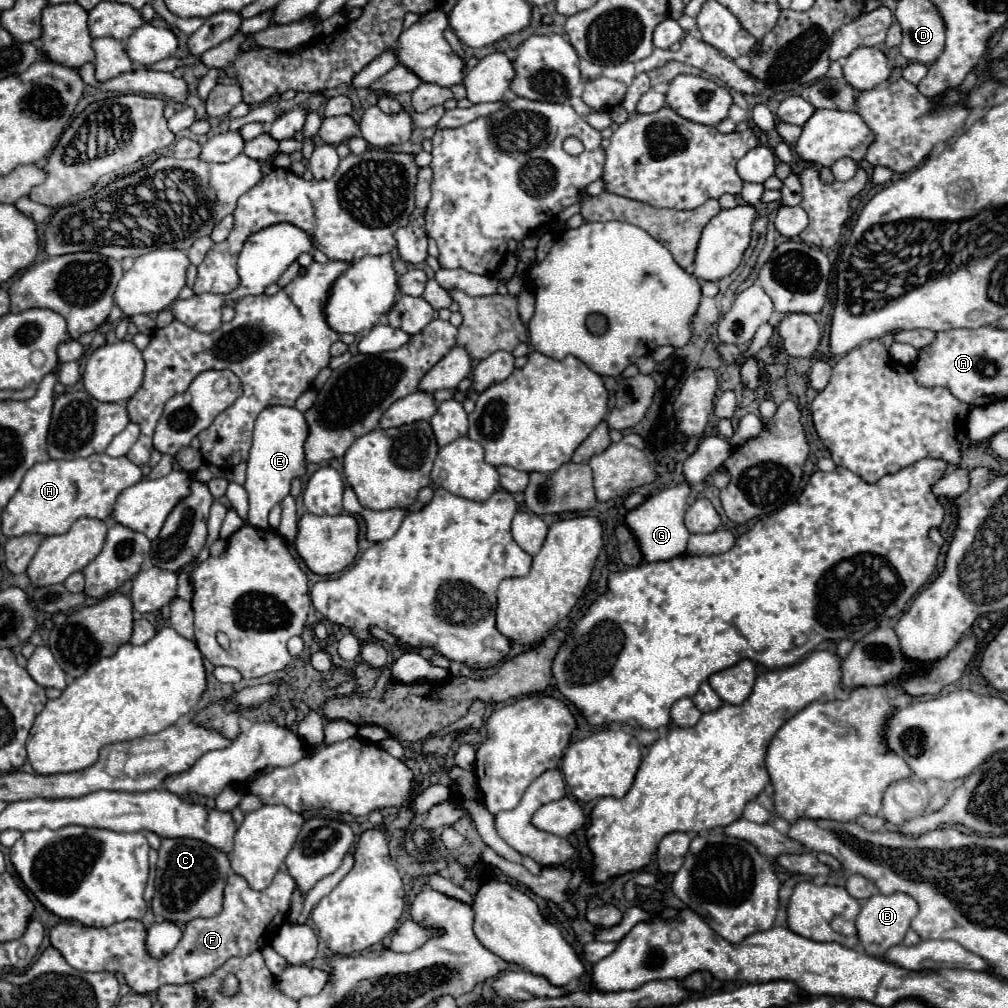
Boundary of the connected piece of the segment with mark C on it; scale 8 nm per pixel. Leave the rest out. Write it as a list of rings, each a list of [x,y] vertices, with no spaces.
[[[163,838],[157,860],[153,914],[157,922],[175,922],[179,926],[195,918],[213,918],[223,910],[223,888],[229,878],[229,858],[217,848],[191,838]]]

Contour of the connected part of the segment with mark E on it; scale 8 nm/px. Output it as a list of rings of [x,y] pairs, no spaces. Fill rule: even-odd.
[[[269,406],[265,408],[253,428],[253,446],[249,450],[247,458],[247,480],[243,488],[249,494],[249,524],[253,528],[269,528],[267,516],[269,510],[279,504],[287,494],[291,480],[295,476],[305,474],[305,452],[303,452],[303,442],[307,438],[307,422],[305,416],[297,408],[287,408],[287,406]]]

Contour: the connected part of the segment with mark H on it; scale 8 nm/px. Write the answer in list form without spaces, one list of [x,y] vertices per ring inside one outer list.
[[[93,454],[89,458],[47,460],[35,464],[23,478],[19,490],[3,508],[1,532],[7,538],[23,534],[57,536],[65,534],[79,518],[107,520],[117,496],[141,480],[141,468],[129,458],[111,458],[107,454]]]

